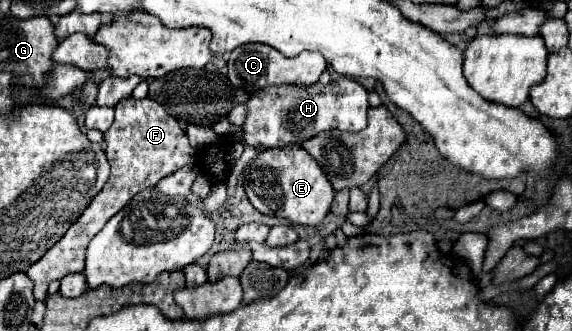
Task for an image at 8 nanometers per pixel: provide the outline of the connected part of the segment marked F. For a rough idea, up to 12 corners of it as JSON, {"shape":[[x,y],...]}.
{"shape":[[125,98],[105,132],[111,176],[27,276],[35,298],[83,272],[89,240],[141,188],[195,156],[151,98]]}

